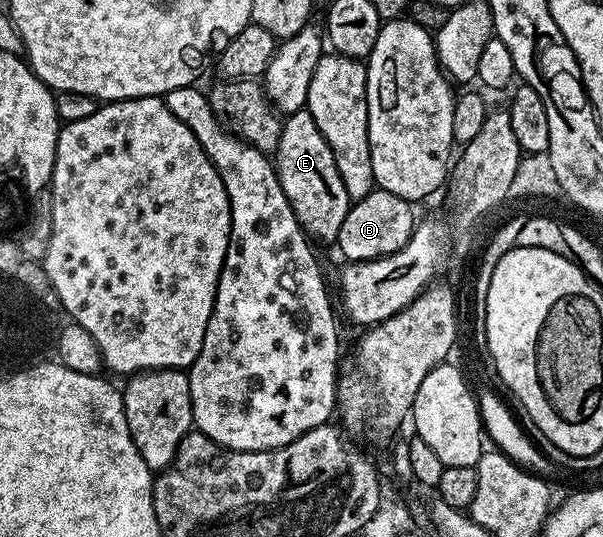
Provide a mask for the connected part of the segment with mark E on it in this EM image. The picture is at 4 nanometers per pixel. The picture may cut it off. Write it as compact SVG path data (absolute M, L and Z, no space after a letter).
M307 110L293 112L283 121L280 141L274 153L274 167L305 236L313 241L321 240L324 244L336 242L350 201L346 186L342 186L342 174L338 174L338 166L334 166L334 154L330 154L330 146L326 138L322 138L318 122L314 122Z

